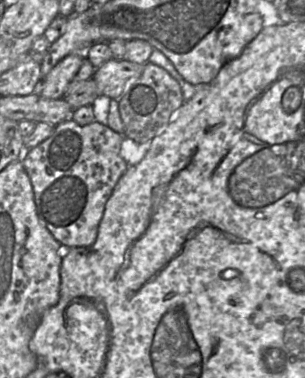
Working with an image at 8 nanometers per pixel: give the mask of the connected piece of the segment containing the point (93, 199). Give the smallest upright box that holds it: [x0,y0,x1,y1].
[23,120,128,247]

